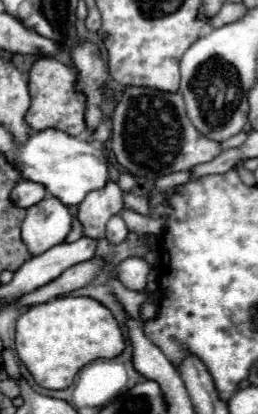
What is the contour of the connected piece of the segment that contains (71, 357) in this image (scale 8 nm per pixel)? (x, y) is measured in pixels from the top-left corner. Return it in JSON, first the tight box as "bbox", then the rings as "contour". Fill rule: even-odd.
{"bbox":[16,297,126,389],"contour":[[[56,297],[48,303],[34,305],[28,311],[24,311],[16,321],[16,351],[20,361],[28,367],[32,377],[40,387],[46,389],[66,389],[72,385],[76,373],[96,361],[96,359],[114,359],[122,355],[126,349],[126,341],[122,335],[122,329],[108,307],[104,307],[100,301],[92,297]]]}

